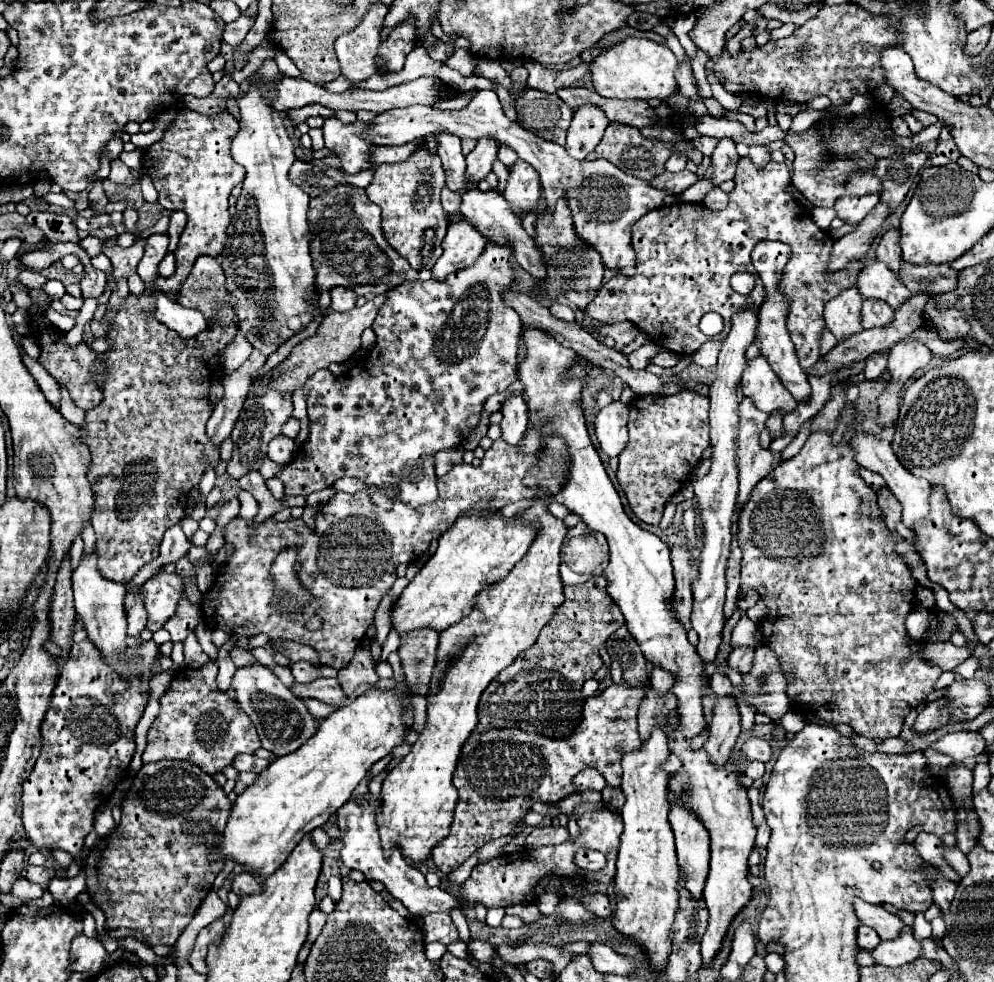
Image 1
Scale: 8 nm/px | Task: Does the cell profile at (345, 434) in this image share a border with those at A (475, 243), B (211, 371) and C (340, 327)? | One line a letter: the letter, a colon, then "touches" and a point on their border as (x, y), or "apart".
A: touches (463, 268)
B: apart
C: touches (378, 310)

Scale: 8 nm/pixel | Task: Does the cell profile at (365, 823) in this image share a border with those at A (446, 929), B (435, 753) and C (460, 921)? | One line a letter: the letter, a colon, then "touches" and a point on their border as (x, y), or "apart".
A: touches (437, 912)
B: touches (379, 834)
C: touches (453, 908)

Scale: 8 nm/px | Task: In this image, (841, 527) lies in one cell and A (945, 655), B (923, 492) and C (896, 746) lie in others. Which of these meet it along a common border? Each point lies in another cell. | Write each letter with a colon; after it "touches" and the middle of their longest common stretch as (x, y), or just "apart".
A: touches (930, 662)
B: touches (854, 455)
C: touches (889, 737)

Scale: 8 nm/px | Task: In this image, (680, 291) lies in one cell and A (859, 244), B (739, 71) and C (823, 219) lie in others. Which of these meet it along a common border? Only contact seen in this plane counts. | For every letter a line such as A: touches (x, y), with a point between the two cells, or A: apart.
A: touches (840, 269)
B: apart
C: touches (816, 223)

